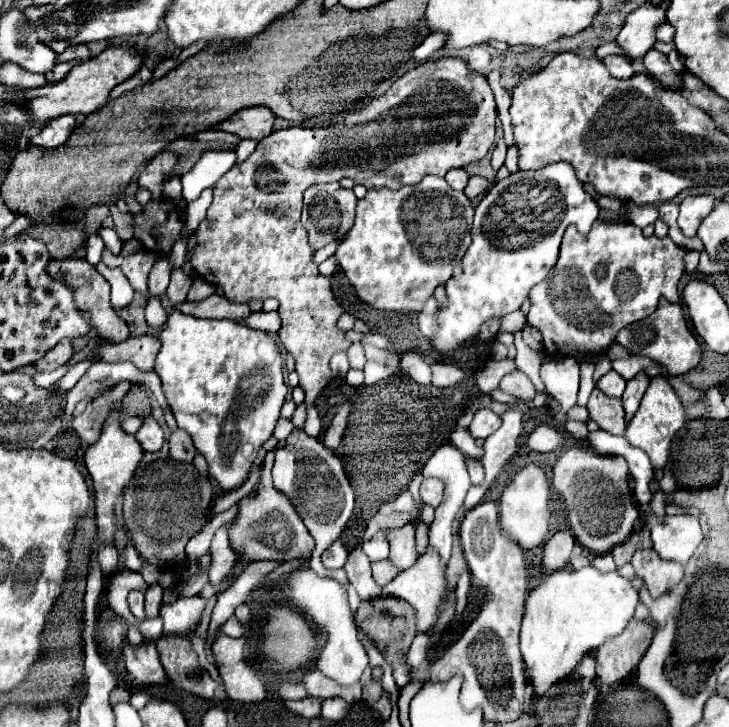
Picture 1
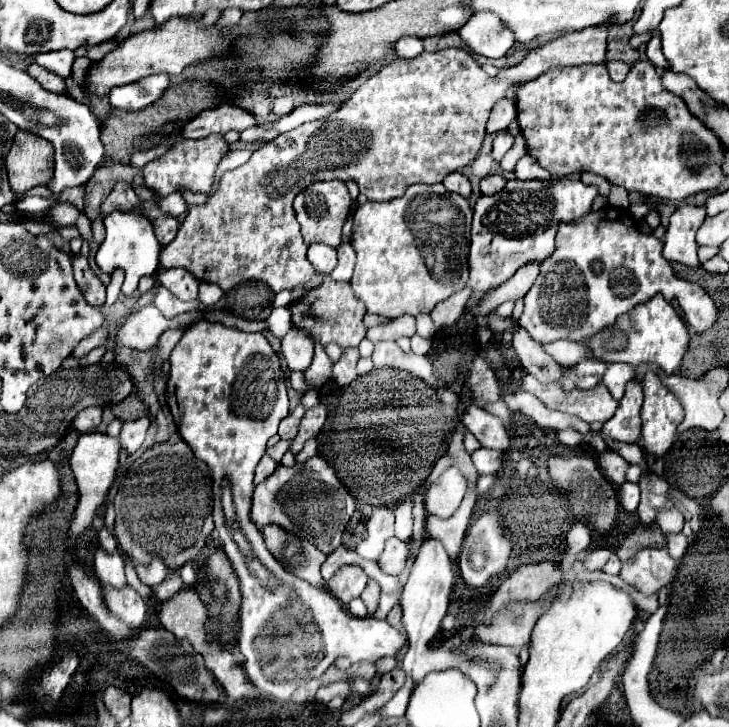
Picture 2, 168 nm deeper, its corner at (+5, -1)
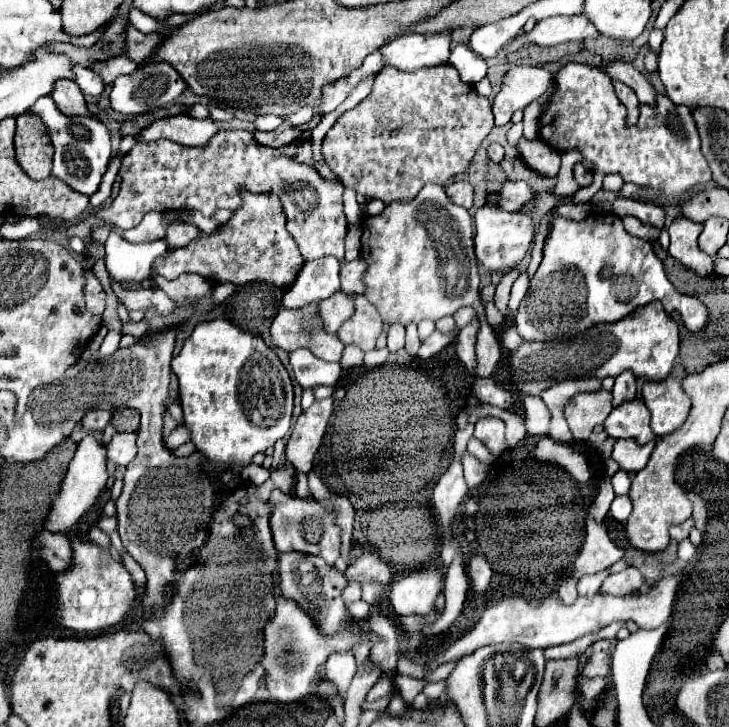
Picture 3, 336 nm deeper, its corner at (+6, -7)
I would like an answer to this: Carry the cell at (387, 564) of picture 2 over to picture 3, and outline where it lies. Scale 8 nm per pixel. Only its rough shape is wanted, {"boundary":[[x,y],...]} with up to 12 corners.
{"boundary":[[378,552],[362,554],[346,570],[348,580],[390,584],[394,572]]}

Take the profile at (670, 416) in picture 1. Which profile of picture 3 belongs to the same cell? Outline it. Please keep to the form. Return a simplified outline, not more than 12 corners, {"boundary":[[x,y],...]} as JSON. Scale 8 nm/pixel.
{"boundary":[[676,376],[644,382],[656,438],[678,430],[690,398]]}

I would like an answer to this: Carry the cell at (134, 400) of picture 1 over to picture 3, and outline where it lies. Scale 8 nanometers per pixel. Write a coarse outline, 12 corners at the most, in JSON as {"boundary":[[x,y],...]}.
{"boundary":[[118,410],[112,426],[118,432],[136,432],[138,410]]}

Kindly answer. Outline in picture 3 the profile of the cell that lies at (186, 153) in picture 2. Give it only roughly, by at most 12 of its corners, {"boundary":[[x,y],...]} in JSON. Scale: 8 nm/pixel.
{"boundary":[[220,130],[138,142],[114,202],[64,230],[136,228],[150,210],[212,216],[272,192],[304,260],[344,258],[344,186]]}

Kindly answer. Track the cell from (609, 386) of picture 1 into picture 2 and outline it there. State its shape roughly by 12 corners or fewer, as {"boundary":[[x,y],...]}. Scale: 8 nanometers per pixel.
{"boundary":[[609,364],[603,384],[621,400],[625,384],[637,378],[629,364]]}

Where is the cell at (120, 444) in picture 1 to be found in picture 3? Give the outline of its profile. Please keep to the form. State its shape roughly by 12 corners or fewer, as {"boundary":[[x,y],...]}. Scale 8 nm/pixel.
{"boundary":[[84,436],[46,520],[68,532],[108,480],[106,446]]}

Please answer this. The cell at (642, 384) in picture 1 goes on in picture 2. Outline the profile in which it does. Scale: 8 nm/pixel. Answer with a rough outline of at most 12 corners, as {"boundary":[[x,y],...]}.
{"boundary":[[629,382],[603,432],[621,442],[641,438],[643,388]]}

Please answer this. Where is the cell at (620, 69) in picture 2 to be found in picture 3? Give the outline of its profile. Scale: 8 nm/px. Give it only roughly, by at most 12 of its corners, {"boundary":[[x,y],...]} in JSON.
{"boundary":[[614,80],[620,102],[628,108],[628,122],[638,120],[638,102],[634,90]]}

